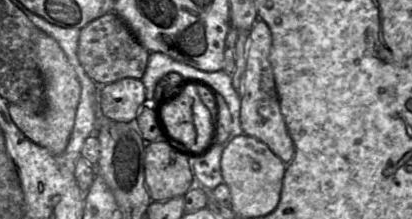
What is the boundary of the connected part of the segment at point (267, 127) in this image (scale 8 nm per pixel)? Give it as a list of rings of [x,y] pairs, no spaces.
[[[257,18],[250,29],[243,94],[240,95],[240,123],[245,135],[265,143],[287,165],[293,160],[295,146],[280,111],[279,96],[270,62],[271,46],[271,30],[264,20]]]

